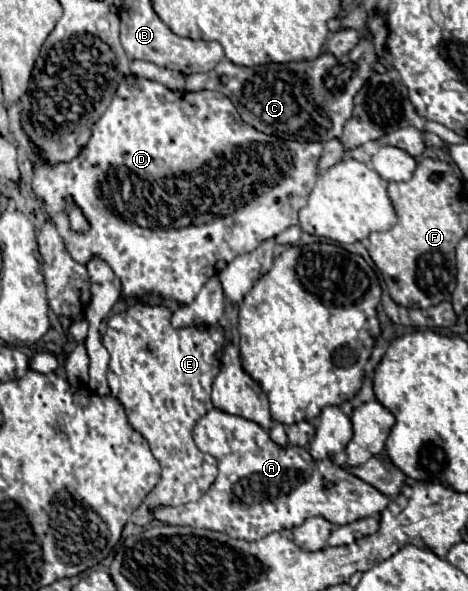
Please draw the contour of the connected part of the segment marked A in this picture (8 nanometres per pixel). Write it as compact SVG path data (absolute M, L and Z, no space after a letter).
M217 408L209 410L203 418L197 420L197 424L193 428L193 440L201 452L217 458L219 474L217 474L215 482L211 484L211 488L197 502L181 504L175 508L157 506L151 510L153 518L157 518L159 522L169 524L169 526L207 528L207 530L229 534L231 538L259 540L271 532L291 530L295 526L301 526L307 518L313 518L313 516L321 516L335 526L351 524L365 516L379 516L389 504L389 498L385 494L381 494L367 482L353 476L347 468L341 468L339 464L335 464L333 458L325 458L325 460L317 462L315 458L311 458L311 454L305 446L289 446L289 444L277 446L269 438L269 432L263 430L259 424L245 420L241 416L231 416Z

